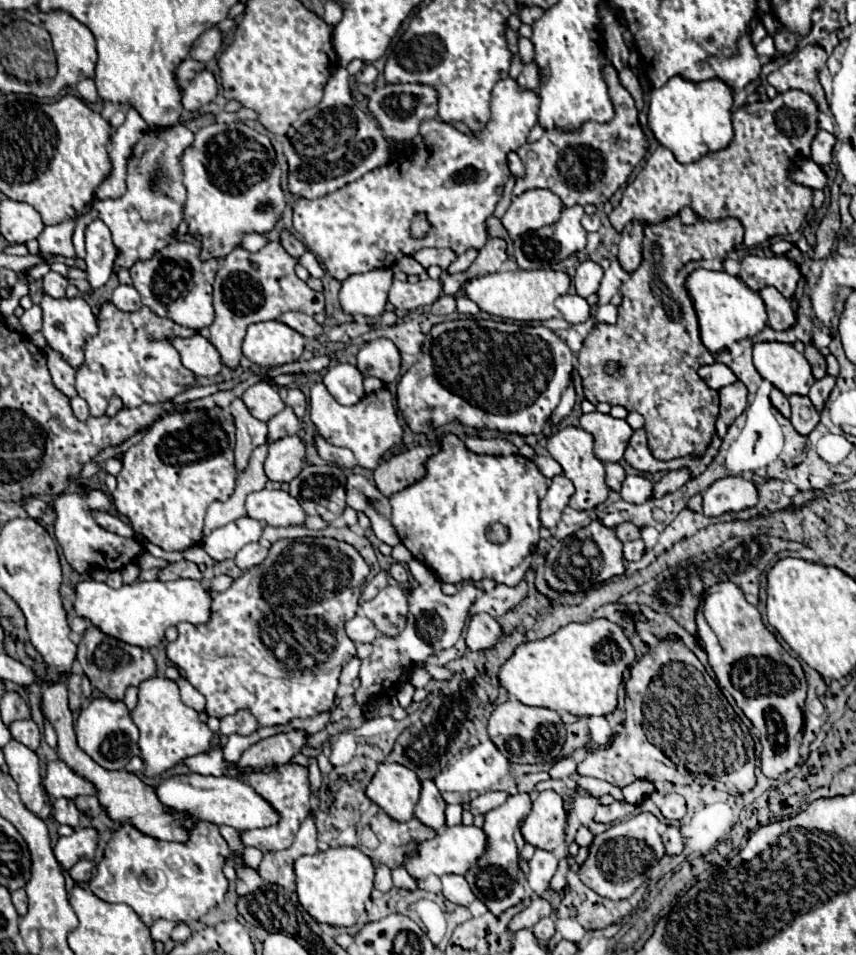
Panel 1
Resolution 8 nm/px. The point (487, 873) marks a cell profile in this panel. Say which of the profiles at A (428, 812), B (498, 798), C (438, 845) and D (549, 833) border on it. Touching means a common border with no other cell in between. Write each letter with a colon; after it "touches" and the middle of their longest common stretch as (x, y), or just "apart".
A: apart
B: touches (497, 807)
C: touches (485, 851)
D: touches (525, 819)

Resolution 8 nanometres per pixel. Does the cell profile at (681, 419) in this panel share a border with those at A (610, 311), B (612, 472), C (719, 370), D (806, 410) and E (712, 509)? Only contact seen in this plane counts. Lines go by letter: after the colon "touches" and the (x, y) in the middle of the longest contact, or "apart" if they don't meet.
A: touches (608, 322)
B: apart
C: touches (703, 379)
D: apart
E: apart

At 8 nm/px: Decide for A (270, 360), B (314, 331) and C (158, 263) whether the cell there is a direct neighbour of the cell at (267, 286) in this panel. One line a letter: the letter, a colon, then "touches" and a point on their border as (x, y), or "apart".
A: touches (252, 324)
B: touches (296, 310)
C: touches (212, 295)

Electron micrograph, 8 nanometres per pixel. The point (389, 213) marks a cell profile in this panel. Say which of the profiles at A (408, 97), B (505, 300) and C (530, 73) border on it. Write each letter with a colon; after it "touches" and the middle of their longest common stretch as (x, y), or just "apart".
A: touches (410, 138)
B: apart
C: touches (524, 89)

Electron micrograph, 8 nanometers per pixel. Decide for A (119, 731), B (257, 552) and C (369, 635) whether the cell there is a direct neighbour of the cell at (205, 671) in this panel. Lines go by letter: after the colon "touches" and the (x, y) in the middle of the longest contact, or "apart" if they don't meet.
A: apart
B: touches (261, 561)
C: touches (345, 631)

